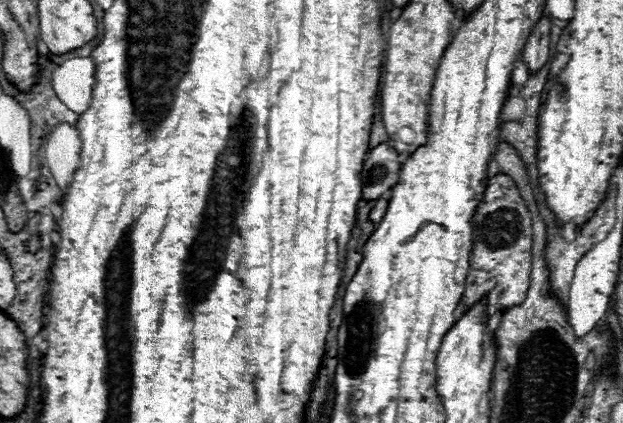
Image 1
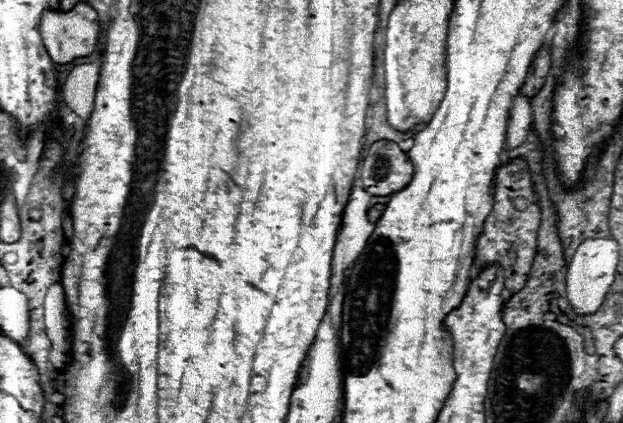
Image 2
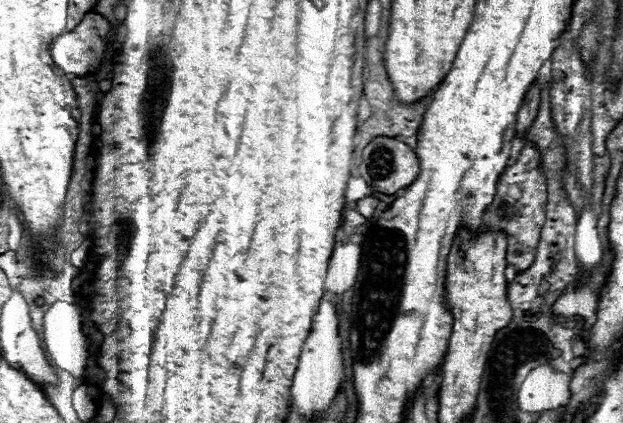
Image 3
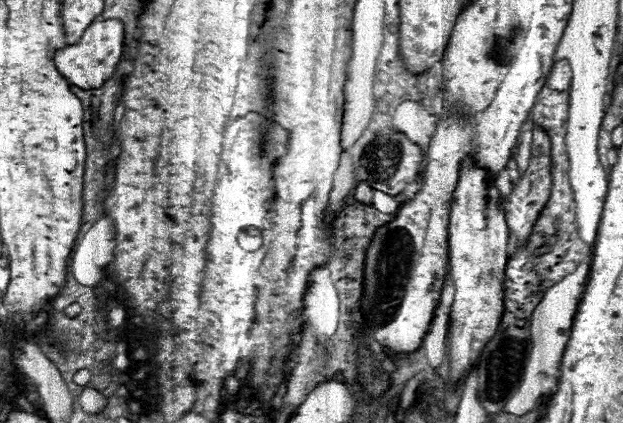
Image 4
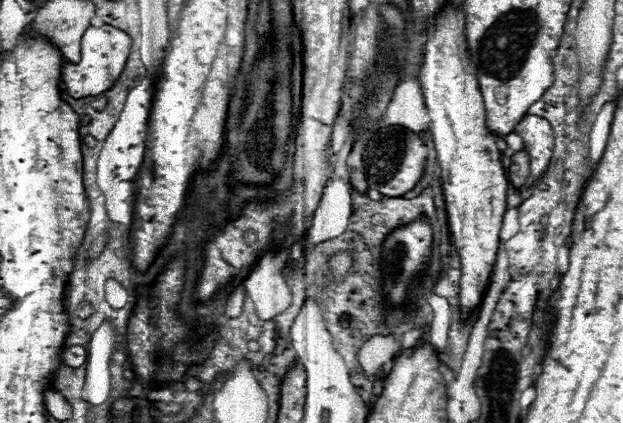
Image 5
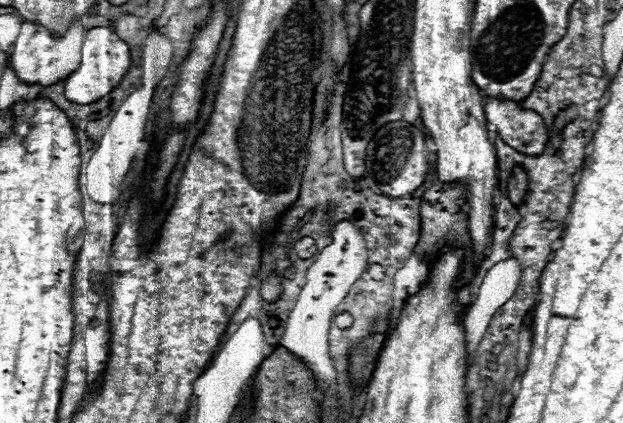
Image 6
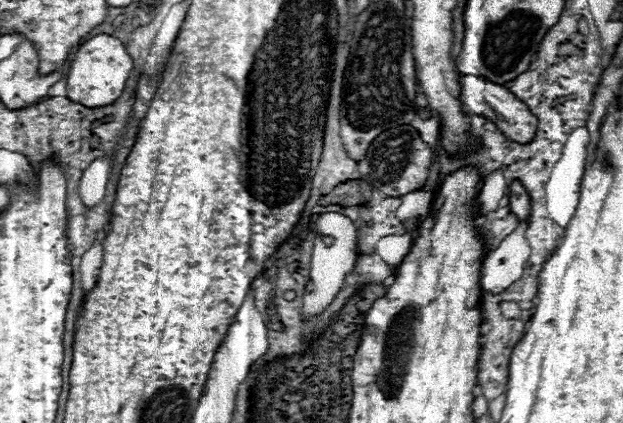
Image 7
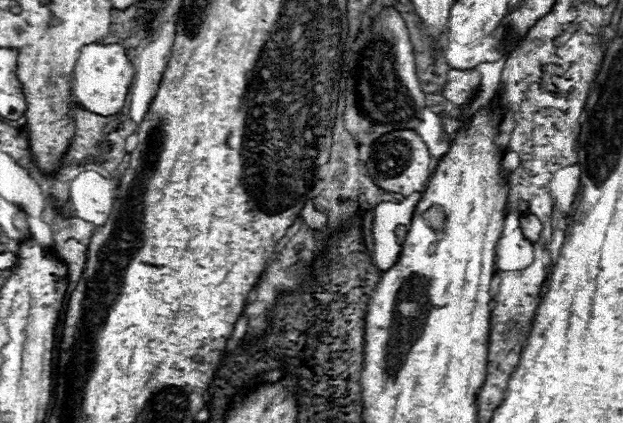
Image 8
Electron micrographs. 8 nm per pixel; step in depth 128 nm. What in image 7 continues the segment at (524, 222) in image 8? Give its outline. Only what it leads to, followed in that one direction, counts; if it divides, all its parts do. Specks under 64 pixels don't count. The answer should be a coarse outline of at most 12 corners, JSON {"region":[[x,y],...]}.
{"region":[[520,182],[510,186],[510,208],[530,222],[530,196]]}

